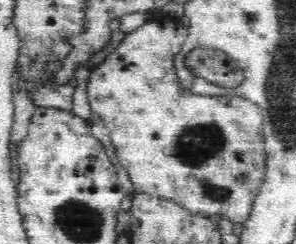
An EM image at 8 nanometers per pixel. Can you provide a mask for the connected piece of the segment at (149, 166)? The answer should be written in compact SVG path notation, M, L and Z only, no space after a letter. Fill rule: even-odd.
M172 21L164 22L146 22L141 28L137 28L133 32L122 34L117 41L116 46L109 52L104 53L98 60L93 63L90 80L87 82L88 100L91 106L91 111L99 115L100 121L106 126L109 131L109 136L113 145L113 150L119 164L129 173L134 193L149 192L164 196L167 199L175 201L188 208L189 211L211 216L213 218L225 218L234 222L236 226L242 224L249 216L249 209L253 202L254 196L258 194L258 190L262 184L266 171L266 160L264 144L262 141L262 124L261 114L259 109L255 107L249 100L245 100L240 96L205 96L204 94L195 94L189 90L181 88L180 81L177 81L177 75L173 72L173 58L175 54L181 50L188 28L181 23L176 24Z

